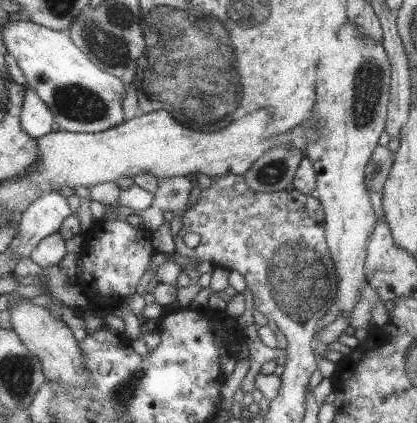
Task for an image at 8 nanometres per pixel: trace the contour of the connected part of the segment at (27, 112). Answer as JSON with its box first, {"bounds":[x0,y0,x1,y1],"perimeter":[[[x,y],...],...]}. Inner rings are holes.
{"bounds":[20,85,55,138],"perimeter":[[[26,85],[25,102],[20,116],[21,126],[33,138],[39,138],[53,132],[55,122],[53,113],[42,100],[40,94]]]}

